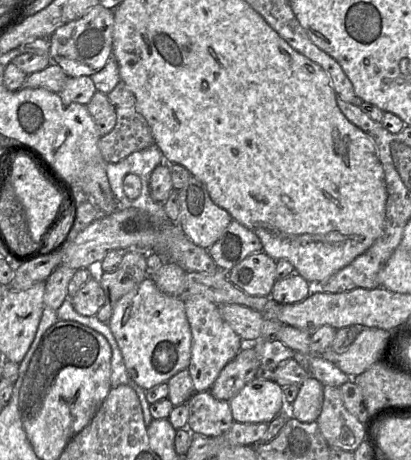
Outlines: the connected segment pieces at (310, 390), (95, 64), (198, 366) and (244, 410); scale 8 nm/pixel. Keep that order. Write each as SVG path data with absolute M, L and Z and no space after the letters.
M310 376L299 386L297 397L289 406L291 417L301 422L316 421L322 410L323 385Z
M95 6L81 18L57 28L48 38L52 63L57 64L70 78L90 77L99 72L112 56L113 22L113 10Z
M188 293L183 298L192 335L189 370L195 392L209 391L220 371L245 346L245 342L221 317L219 306L203 295Z
M254 377L233 398L229 400L234 422L269 423L285 409L282 387L273 380Z

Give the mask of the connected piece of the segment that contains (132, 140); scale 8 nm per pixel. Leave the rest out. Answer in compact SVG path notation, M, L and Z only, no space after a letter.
M120 80L115 88L107 94L107 98L115 109L116 124L108 134L99 139L98 147L106 163L117 163L131 153L153 145L154 138L145 118L137 110L134 95L124 82Z

